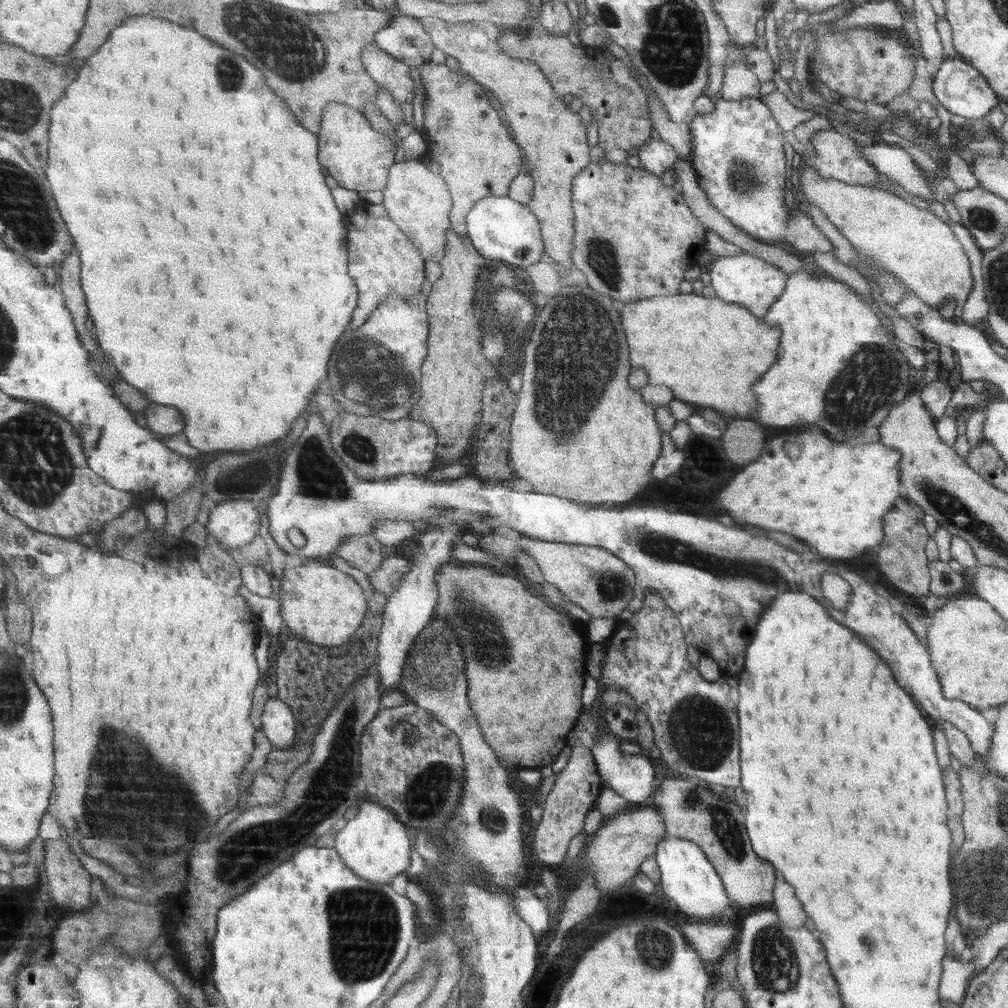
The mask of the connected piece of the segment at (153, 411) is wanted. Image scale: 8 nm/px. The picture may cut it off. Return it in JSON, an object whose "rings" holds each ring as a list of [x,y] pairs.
{"rings":[[[151,401],[149,410],[145,412],[145,420],[149,428],[161,438],[171,434],[179,434],[185,430],[185,415],[175,406],[167,406]]]}

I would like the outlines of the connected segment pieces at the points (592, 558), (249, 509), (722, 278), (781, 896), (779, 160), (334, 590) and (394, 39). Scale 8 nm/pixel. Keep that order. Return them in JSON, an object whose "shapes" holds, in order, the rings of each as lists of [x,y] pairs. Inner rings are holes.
{"shapes":[[[[493,532],[480,539],[479,546],[484,552],[491,552],[503,561],[517,562],[519,553],[522,552],[533,555],[539,563],[544,578],[555,583],[567,595],[567,599],[583,607],[592,615],[592,619],[619,619],[621,612],[628,608],[631,600],[635,598],[637,574],[622,558],[602,547],[548,542],[530,537],[509,540]]],[[[229,500],[212,505],[210,520],[206,527],[211,532],[211,536],[216,538],[221,549],[224,546],[240,548],[256,540],[261,528],[261,512],[257,510],[257,507],[257,504],[251,500]]],[[[743,252],[735,256],[717,257],[711,260],[706,270],[711,279],[709,283],[715,292],[715,297],[746,307],[759,319],[764,318],[768,306],[783,292],[787,279],[787,274],[779,267],[767,264],[760,258]]],[[[775,872],[771,908],[785,926],[799,929],[808,924],[808,918],[803,907],[801,907],[801,903],[797,897],[793,896],[793,888],[781,878],[779,872]]],[[[757,98],[721,100],[706,114],[696,113],[690,124],[695,149],[692,167],[699,188],[723,216],[757,241],[780,245],[804,255],[833,254],[831,242],[811,221],[809,213],[791,222],[791,208],[784,209],[783,190],[789,169],[785,166],[782,131],[769,109]]],[[[317,559],[285,569],[279,594],[281,615],[292,635],[299,640],[331,647],[349,642],[363,625],[370,596],[349,574]]],[[[395,14],[390,24],[376,34],[374,42],[409,67],[430,63],[435,50],[429,32],[419,18]]]]}

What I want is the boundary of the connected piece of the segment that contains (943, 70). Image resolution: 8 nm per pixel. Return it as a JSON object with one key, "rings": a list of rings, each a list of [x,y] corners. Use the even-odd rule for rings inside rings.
{"rings":[[[947,58],[941,62],[932,78],[931,92],[933,92],[935,100],[950,114],[980,120],[989,113],[991,107],[998,104],[996,94],[989,88],[987,82],[977,73],[975,68],[962,62],[961,58]]]}

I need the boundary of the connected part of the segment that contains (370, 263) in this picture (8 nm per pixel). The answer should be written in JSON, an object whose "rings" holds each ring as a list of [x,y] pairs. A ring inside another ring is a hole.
{"rings":[[[363,202],[362,208],[347,217],[348,254],[350,255],[350,276],[355,280],[359,290],[359,306],[351,328],[367,324],[371,314],[379,308],[391,293],[413,296],[419,293],[426,280],[424,256],[414,242],[399,228],[398,223],[383,205]]]}

